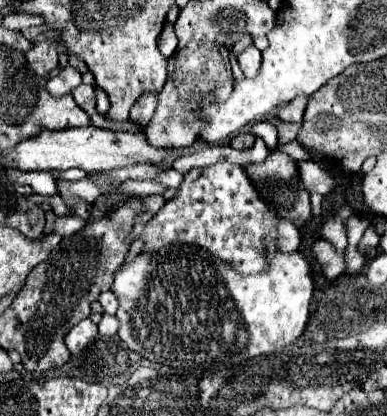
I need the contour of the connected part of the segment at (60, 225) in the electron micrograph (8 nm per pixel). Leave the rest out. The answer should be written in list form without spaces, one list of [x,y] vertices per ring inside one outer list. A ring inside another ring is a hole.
[[[57,216],[55,224],[53,224],[53,232],[59,236],[71,236],[77,230],[81,230],[87,222],[79,216]]]

